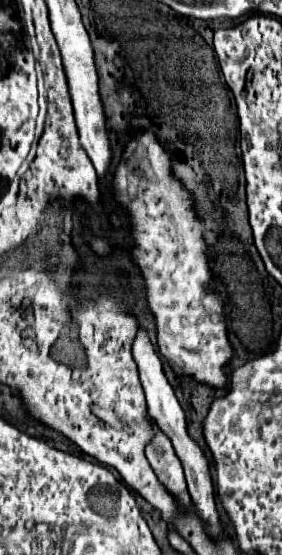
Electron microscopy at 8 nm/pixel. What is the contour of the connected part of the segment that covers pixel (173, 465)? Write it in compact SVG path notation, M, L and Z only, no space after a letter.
M156 426L156 436L146 446L146 458L152 464L160 482L180 500L182 506L190 504L190 496L186 490L186 480L182 472L182 464L172 448L170 438Z

